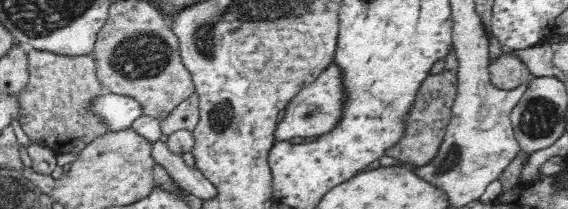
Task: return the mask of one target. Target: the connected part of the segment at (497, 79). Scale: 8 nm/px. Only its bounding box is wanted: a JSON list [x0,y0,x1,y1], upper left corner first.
[490,52,531,90]

